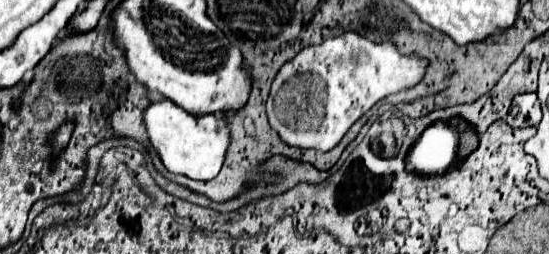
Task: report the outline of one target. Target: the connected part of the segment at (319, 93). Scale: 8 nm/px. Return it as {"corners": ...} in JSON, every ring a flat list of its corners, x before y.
{"corners":[[344,33,320,45,304,47,286,63,268,97,270,127,292,147,330,151,346,131,378,101,420,83,426,59,400,55,392,41,374,43,361,33]]}

